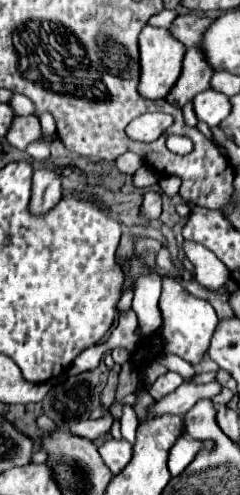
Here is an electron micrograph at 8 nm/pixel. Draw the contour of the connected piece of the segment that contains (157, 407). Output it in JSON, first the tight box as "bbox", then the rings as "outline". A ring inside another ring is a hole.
{"bbox":[150,382,222,416],"outline":[[[184,382],[178,390],[168,394],[160,402],[154,402],[152,408],[150,408],[150,416],[162,416],[162,414],[184,416],[198,400],[214,398],[220,392],[222,392],[222,384],[220,382],[212,382],[212,384]]]}

